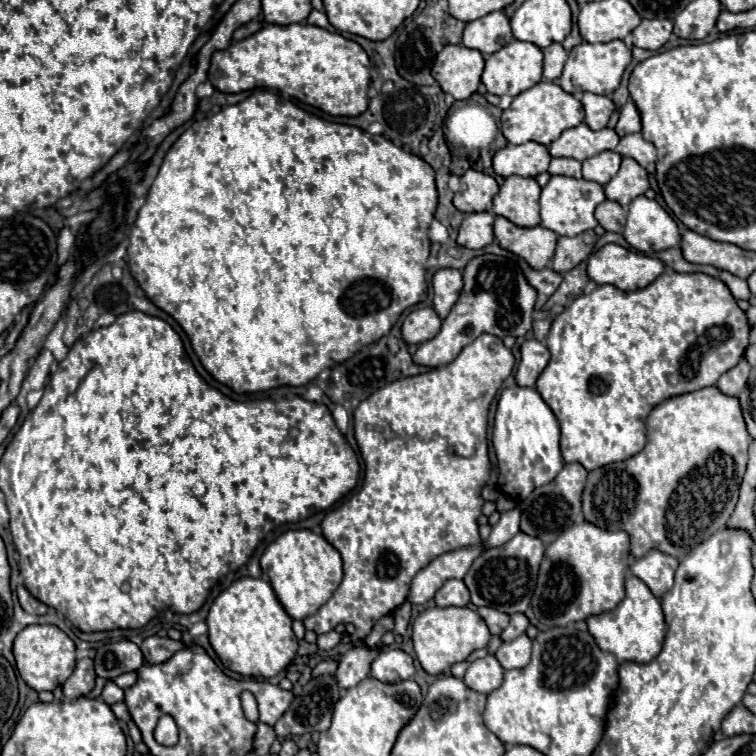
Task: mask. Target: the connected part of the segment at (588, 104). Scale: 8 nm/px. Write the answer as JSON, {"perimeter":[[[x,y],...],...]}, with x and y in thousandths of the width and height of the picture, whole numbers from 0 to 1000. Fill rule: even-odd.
{"perimeter":[[[772,123],[770,139],[775,147],[775,165],[783,171],[796,171],[812,147],[810,131],[802,126],[788,126],[788,123]]]}

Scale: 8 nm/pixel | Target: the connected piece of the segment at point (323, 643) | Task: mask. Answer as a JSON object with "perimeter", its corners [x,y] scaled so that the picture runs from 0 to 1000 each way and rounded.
{"perimeter":[[[434,835],[434,837],[421,843],[421,856],[429,858],[429,861],[437,861],[437,858],[447,856],[450,848],[452,848],[452,840],[447,835]]]}

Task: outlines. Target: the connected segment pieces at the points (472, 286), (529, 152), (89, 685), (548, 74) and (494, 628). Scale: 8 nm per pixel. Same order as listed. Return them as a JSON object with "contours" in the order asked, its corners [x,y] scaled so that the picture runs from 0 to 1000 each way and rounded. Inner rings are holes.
{"contours":[[[[659,337],[627,340],[614,353],[611,364],[614,364],[611,390],[598,406],[595,417],[587,422],[582,440],[574,448],[561,451],[548,467],[553,483],[561,485],[590,483],[601,478],[606,467],[638,440],[648,440],[661,448],[667,448],[669,443],[693,446],[704,433],[704,411],[712,390],[709,382],[696,372],[680,340],[659,340]]],[[[693,189],[693,192],[669,192],[659,197],[653,205],[653,226],[656,231],[690,231],[690,234],[709,234],[720,229],[728,218],[728,202],[722,192],[714,189]]],[[[106,872],[101,877],[98,890],[82,906],[85,922],[90,922],[90,925],[101,925],[101,922],[116,919],[119,911],[124,911],[124,909],[127,909],[127,890],[124,890],[122,872]],[[119,888],[122,888],[122,896],[119,896]]],[[[730,57],[728,62],[720,65],[720,102],[733,107],[743,99],[743,89],[749,83],[751,70],[741,57]]],[[[632,803],[630,808],[643,821],[643,827],[646,827],[646,832],[648,832],[651,840],[661,840],[669,832],[672,813],[667,813],[664,808],[656,808],[651,803]]]]}

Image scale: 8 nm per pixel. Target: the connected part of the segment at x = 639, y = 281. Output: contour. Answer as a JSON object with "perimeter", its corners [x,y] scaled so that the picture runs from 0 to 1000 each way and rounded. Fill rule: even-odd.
{"perimeter":[[[804,321],[778,343],[778,366],[791,377],[807,374],[823,385],[844,385],[860,377],[878,358],[868,340]]]}

